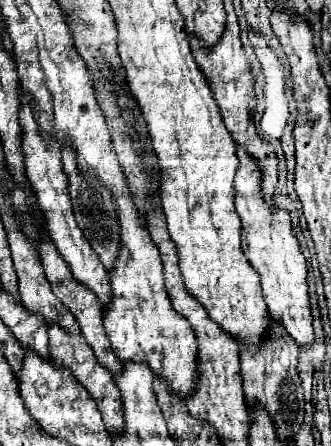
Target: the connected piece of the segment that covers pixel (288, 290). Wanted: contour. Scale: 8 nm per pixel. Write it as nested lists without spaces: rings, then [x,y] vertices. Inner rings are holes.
[[[237,147],[239,157],[239,169],[235,175],[235,209],[241,217],[241,247],[251,263],[251,267],[261,277],[263,297],[269,307],[269,315],[281,323],[281,327],[287,331],[289,337],[299,345],[299,349],[309,349],[315,341],[313,327],[311,327],[311,309],[309,309],[309,295],[307,295],[307,265],[305,257],[299,251],[299,243],[295,233],[291,231],[289,213],[281,207],[269,209],[261,195],[261,175],[257,169],[257,163],[243,151],[243,147]]]

